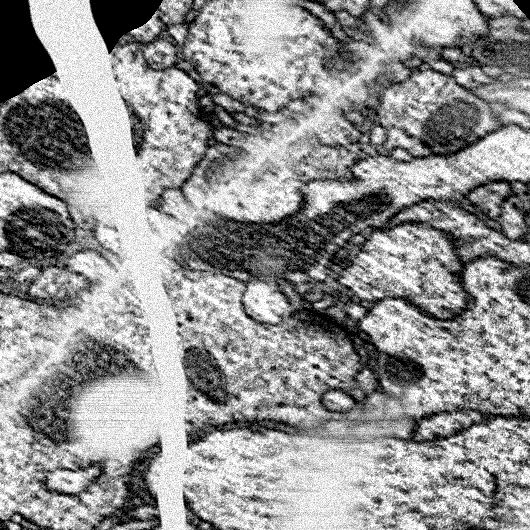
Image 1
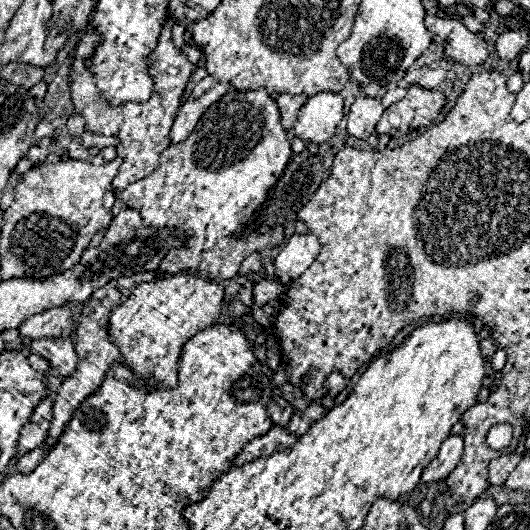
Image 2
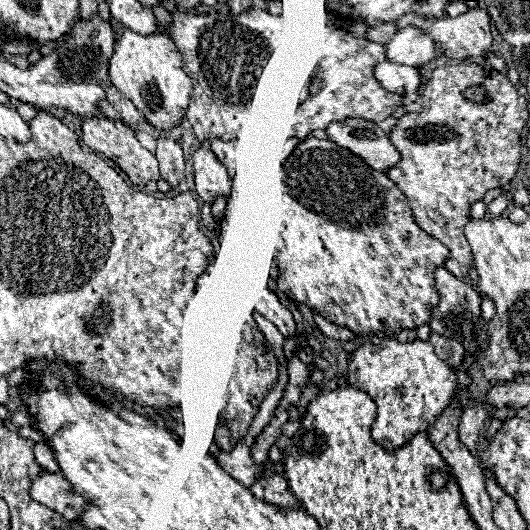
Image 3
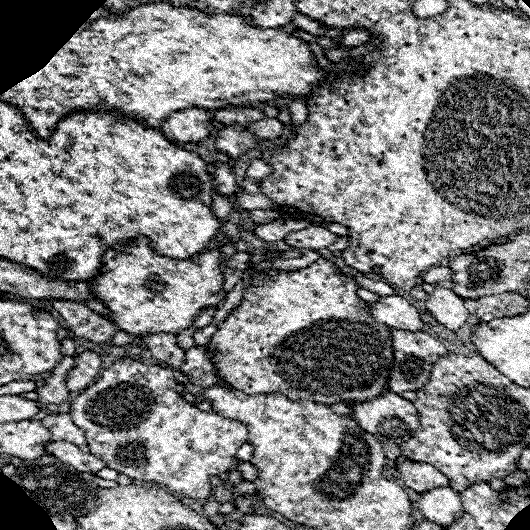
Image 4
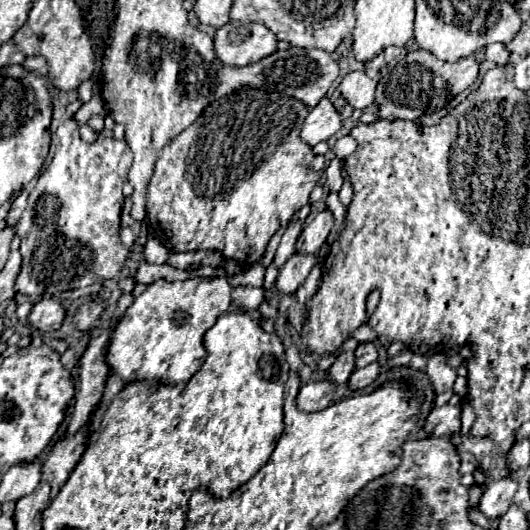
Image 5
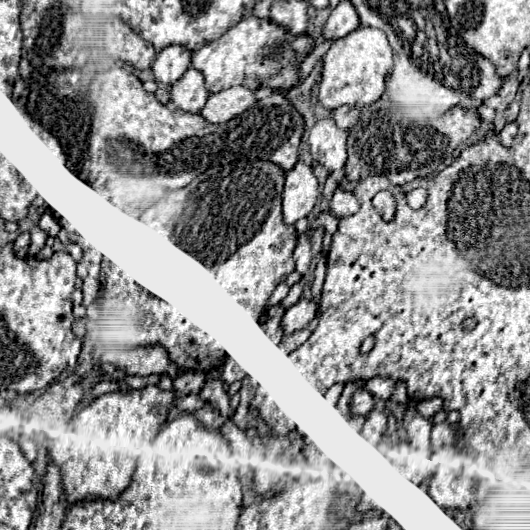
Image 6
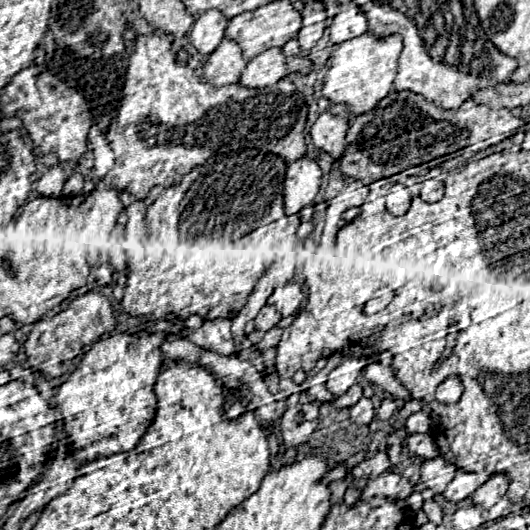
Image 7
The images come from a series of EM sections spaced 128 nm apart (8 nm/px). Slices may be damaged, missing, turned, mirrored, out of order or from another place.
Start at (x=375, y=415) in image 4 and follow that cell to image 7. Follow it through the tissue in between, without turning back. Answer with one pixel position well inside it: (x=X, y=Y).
(x=266, y=68)

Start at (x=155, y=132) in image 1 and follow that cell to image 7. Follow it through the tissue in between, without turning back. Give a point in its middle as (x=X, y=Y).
(x=268, y=27)

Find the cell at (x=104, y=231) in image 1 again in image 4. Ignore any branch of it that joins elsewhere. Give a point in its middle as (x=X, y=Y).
(x=393, y=311)

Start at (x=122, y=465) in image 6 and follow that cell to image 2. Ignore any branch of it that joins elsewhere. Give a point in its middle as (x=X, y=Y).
(x=151, y=327)

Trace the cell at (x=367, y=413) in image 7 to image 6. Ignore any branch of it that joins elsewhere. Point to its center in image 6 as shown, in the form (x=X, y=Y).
(x=375, y=426)

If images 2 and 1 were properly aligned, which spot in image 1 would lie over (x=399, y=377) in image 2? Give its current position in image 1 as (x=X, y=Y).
(x=277, y=463)

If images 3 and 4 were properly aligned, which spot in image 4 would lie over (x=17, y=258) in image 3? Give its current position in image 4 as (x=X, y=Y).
(x=481, y=109)

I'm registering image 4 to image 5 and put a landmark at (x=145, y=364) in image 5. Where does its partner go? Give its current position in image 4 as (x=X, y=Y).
(x=99, y=274)

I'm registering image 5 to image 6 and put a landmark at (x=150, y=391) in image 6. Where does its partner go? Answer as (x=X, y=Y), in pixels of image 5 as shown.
(x=200, y=294)

